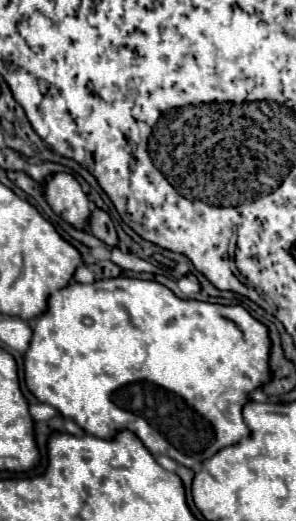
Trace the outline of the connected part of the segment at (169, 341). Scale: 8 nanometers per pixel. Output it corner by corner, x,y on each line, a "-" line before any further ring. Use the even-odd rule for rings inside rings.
111,278
111,280
97,280
93,284
79,284
71,282
67,288
55,292
49,298
49,308
37,318
37,324
33,328
33,340
25,354
25,384
27,388
45,404
51,404
61,412
63,418
75,420
87,434
99,436
99,438
113,438
121,430
135,432
141,442
147,446
147,450
153,456
165,454
173,458
175,462
199,470
201,462
209,460
219,450
233,446
249,436
249,428
243,420
243,406
249,402
249,394
261,386
265,386
271,380
271,366
269,366
269,354
271,354
271,338
269,328
241,308
241,306
223,306
223,304
211,304
211,302
199,302
199,300
181,300
177,298
167,286
159,282
149,280
135,280
135,278

